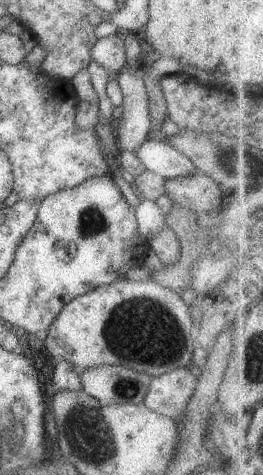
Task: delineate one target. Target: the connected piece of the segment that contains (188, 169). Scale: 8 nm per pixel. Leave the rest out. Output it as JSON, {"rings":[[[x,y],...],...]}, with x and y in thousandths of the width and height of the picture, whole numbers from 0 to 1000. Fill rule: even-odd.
{"rings":[[[563,288],[502,320],[544,356],[612,375],[692,373],[749,366],[734,343],[612,288]]]}

